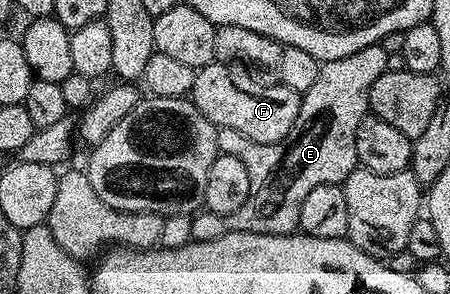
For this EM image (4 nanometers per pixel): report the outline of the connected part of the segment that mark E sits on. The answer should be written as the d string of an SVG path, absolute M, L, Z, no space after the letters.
M380 43L370 44L345 58L320 63L317 82L302 93L299 117L295 125L281 138L281 142L262 144L237 134L237 130L221 128L217 131L220 153L241 158L249 170L249 198L245 206L228 216L195 214L192 240L212 240L234 232L248 232L262 236L290 236L299 227L301 202L313 186L342 185L359 164L357 158L357 126L368 115L369 90L383 72L388 71L387 53Z

